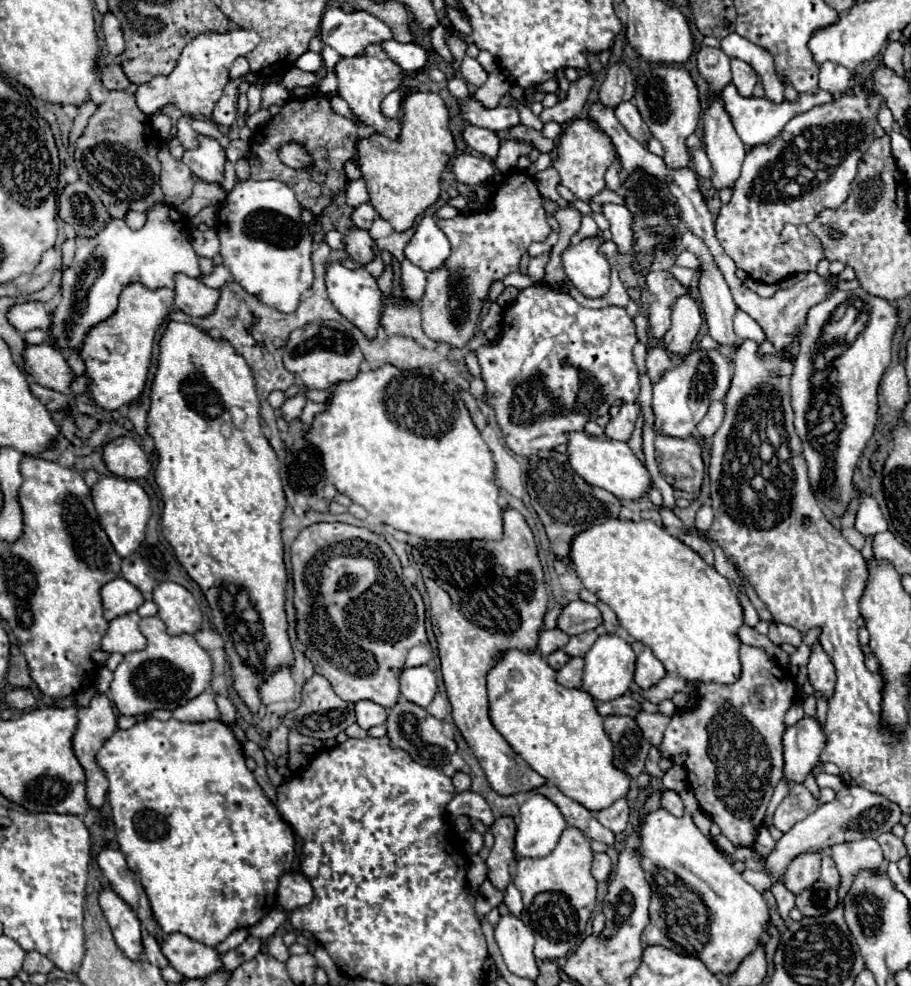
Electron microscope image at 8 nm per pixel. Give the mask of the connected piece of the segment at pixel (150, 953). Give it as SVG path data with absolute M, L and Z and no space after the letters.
M144 935L144 959L148 959L152 965L156 965L160 969L164 969L168 965L168 959L164 959L156 939L150 935Z

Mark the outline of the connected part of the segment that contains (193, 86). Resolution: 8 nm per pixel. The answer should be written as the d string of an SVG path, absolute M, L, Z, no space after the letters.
M234 29L234 31L206 31L200 33L196 39L192 39L180 57L178 67L170 75L154 77L152 81L144 83L136 91L136 103L140 111L146 115L154 115L164 105L176 105L182 113L188 113L192 117L210 117L214 105L222 97L224 85L230 81L228 71L234 63L234 59L246 55L256 47L256 31L252 29Z

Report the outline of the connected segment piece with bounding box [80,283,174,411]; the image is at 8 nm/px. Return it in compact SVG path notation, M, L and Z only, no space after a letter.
M132 283L122 291L116 313L104 323L92 327L92 331L84 339L80 355L86 363L86 375L92 379L90 393L102 409L116 411L124 405L134 405L140 401L148 379L154 337L172 311L172 303L172 289L150 291L140 283Z

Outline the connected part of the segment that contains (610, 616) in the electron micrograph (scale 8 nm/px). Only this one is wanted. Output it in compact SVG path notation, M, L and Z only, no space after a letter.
M598 603L598 607L600 607L600 611L602 611L602 617L604 617L604 625L606 625L606 629L610 631L610 633L614 633L614 625L616 625L616 613L608 607L608 605L604 605L604 603Z

